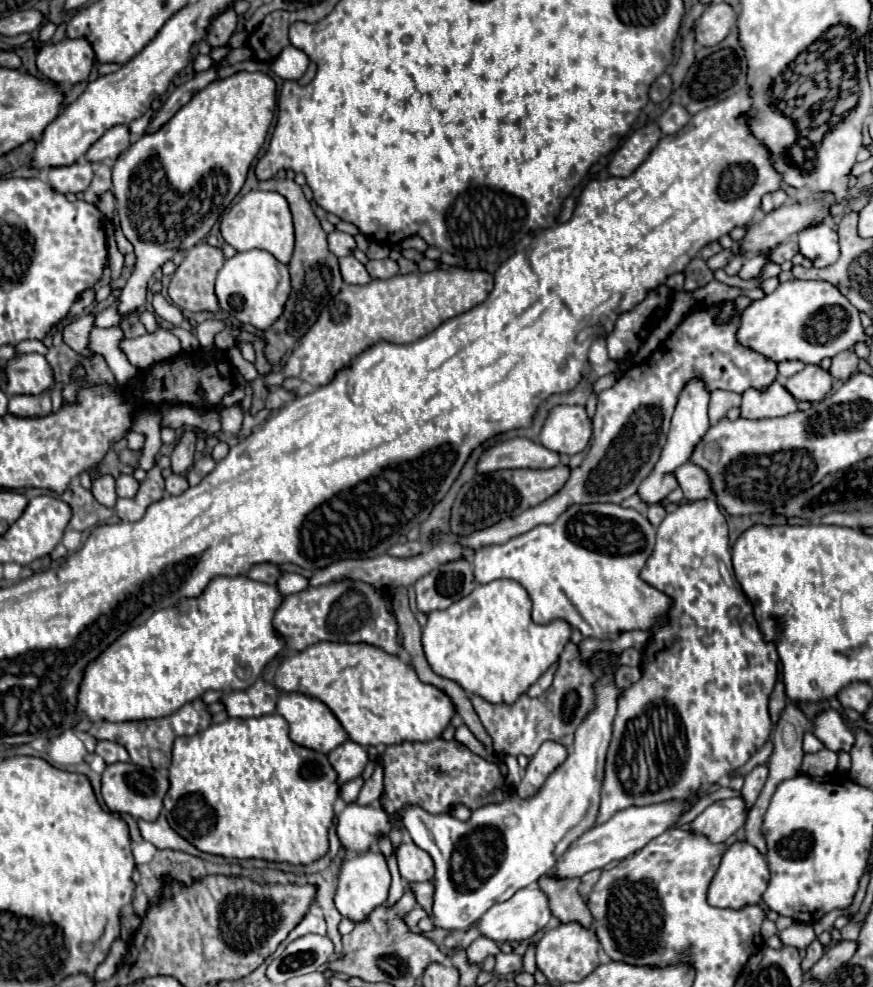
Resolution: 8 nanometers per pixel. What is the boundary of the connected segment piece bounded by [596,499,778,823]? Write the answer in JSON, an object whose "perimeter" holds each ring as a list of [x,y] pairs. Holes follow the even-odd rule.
{"perimeter":[[[700,499],[694,503],[682,503],[674,513],[668,513],[664,517],[664,521],[658,525],[656,531],[656,545],[654,551],[650,555],[650,559],[646,561],[644,569],[640,571],[640,577],[654,589],[662,591],[664,595],[668,595],[672,599],[672,605],[668,607],[664,621],[656,621],[648,631],[652,633],[644,651],[642,651],[642,677],[640,681],[636,681],[634,685],[630,685],[628,689],[622,691],[620,699],[618,699],[618,713],[614,719],[614,733],[612,733],[612,741],[610,741],[610,749],[606,755],[606,773],[604,773],[604,785],[602,785],[602,801],[600,801],[600,813],[596,817],[596,823],[606,823],[616,811],[622,811],[626,807],[632,805],[652,805],[652,803],[662,803],[668,799],[684,799],[686,795],[690,795],[692,791],[700,789],[702,785],[708,783],[718,783],[722,777],[732,775],[736,769],[740,769],[754,753],[756,749],[760,749],[766,741],[768,735],[772,731],[772,719],[768,713],[768,695],[774,689],[776,683],[776,647],[774,643],[764,641],[764,637],[760,635],[758,623],[754,619],[754,609],[752,603],[748,601],[748,597],[744,595],[742,587],[736,583],[734,577],[734,569],[732,569],[732,559],[730,559],[730,545],[728,545],[728,525],[726,519],[720,511],[720,507],[716,505],[714,499]],[[626,731],[634,731],[634,743],[632,743],[632,763],[628,763],[628,773],[626,773],[626,783],[620,779],[618,775],[618,753],[620,753],[620,745],[624,739]]]}

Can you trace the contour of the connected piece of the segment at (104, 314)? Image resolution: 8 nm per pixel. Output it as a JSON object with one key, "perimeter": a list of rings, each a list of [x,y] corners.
{"perimeter":[[[112,289],[112,295],[114,295],[114,303],[94,315],[94,327],[104,327],[104,329],[108,329],[108,327],[120,325],[120,315],[118,315],[120,289]]]}

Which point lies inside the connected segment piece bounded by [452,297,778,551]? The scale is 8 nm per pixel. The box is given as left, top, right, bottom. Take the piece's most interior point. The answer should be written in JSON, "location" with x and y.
{"location":[632,418]}

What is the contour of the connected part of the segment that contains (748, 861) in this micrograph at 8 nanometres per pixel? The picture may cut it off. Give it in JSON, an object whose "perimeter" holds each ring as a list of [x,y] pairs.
{"perimeter":[[[736,841],[724,853],[722,863],[710,883],[708,903],[712,907],[730,907],[730,909],[742,909],[744,905],[758,903],[768,887],[768,879],[770,879],[770,871],[766,857],[760,851],[756,851],[756,847],[752,847],[748,841]]]}

